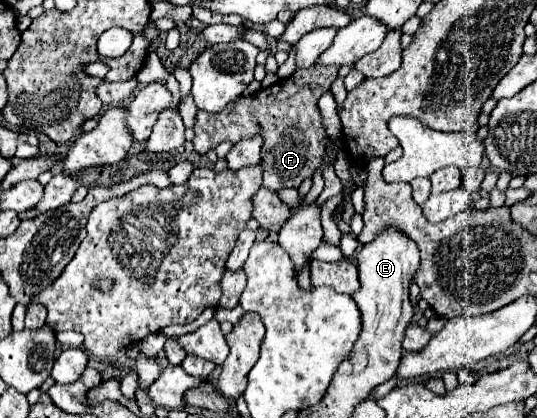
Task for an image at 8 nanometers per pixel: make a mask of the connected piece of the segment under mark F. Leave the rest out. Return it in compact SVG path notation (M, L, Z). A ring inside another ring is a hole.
M313 66L307 70L297 68L289 78L283 78L269 88L261 88L253 96L237 98L237 102L231 102L229 108L221 110L221 114L205 114L199 110L193 126L195 150L199 154L207 154L223 140L235 144L241 138L261 134L263 186L273 192L285 186L299 186L305 178L313 176L323 160L327 136L321 124L317 100L329 90L331 82L337 78L337 72L339 66Z

